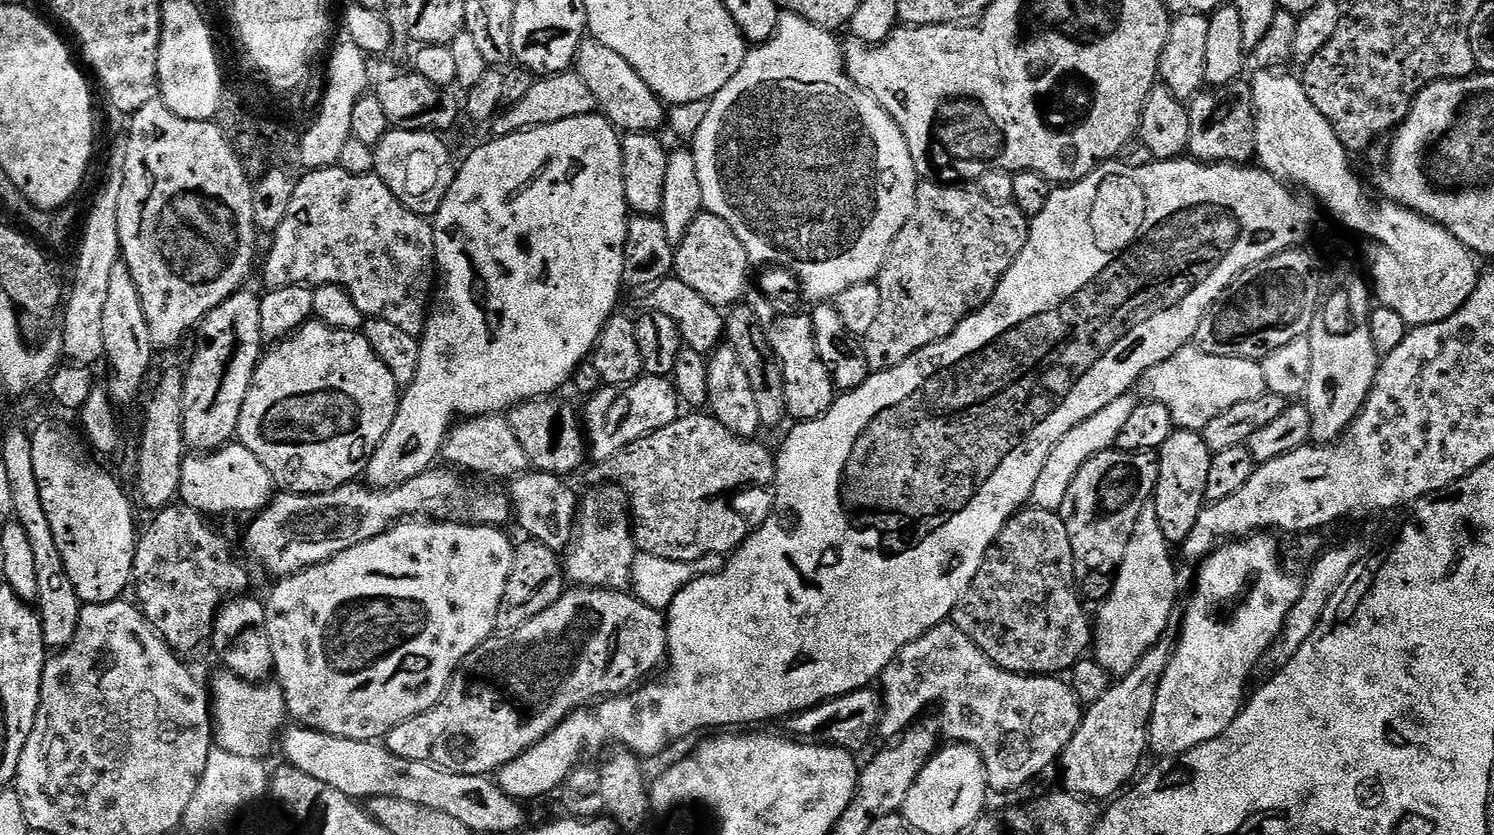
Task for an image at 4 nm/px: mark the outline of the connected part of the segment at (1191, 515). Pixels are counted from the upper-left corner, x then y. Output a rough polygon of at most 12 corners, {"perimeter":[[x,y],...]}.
{"perimeter":[[1173,430],[1158,450],[1154,507],[1183,545],[1206,507],[1214,453]]}

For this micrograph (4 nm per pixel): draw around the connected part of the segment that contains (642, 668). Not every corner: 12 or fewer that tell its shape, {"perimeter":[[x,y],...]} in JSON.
{"perimeter":[[569,587],[493,634],[402,758],[499,773],[668,658],[664,612]]}

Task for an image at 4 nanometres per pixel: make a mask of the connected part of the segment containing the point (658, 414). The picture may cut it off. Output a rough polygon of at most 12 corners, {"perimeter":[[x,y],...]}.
{"perimeter":[[667,376],[608,386],[582,408],[596,464],[682,415]]}

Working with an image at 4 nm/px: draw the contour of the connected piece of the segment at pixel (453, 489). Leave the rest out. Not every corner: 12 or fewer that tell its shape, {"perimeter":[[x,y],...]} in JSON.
{"perimeter":[[433,466],[392,488],[281,491],[248,552],[275,578],[409,518],[504,526],[507,491]]}

